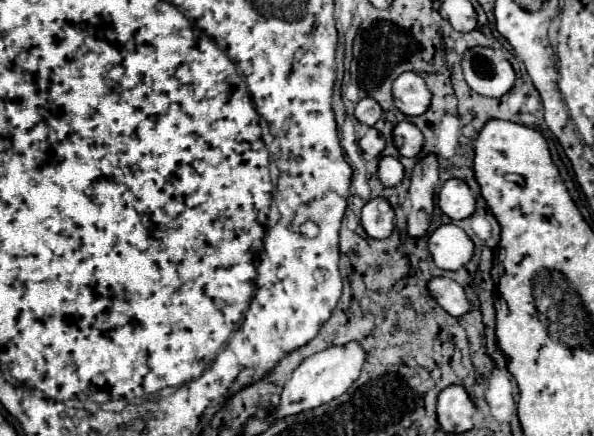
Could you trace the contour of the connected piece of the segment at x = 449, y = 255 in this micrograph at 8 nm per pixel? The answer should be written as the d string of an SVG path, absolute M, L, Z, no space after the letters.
M447 223L429 237L429 251L437 267L457 271L469 263L475 253L475 245L461 227Z

